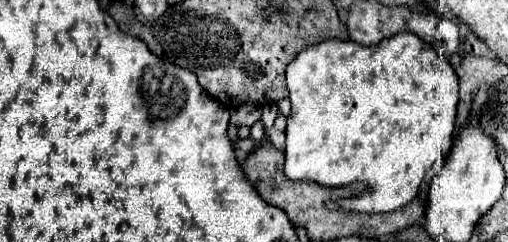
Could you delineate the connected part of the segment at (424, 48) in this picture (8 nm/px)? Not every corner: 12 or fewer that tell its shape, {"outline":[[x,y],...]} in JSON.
{"outline":[[411,32],[287,66],[285,176],[409,204],[459,80]]}

